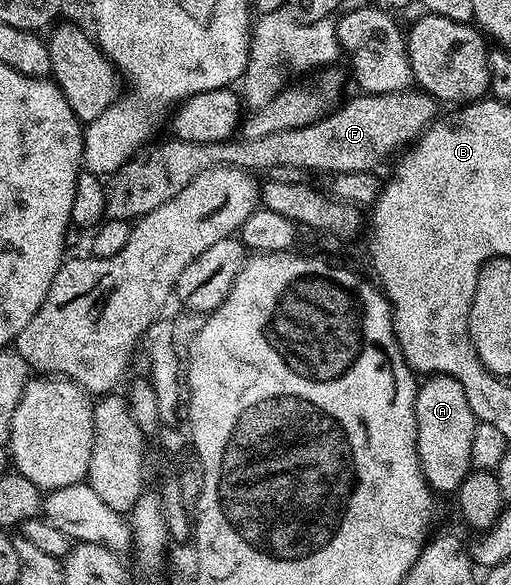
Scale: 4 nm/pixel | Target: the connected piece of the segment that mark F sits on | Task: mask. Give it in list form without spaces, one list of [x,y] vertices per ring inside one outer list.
[[[421,89],[356,95],[307,126],[224,142],[190,142],[174,137],[172,141],[151,146],[126,162],[111,178],[106,216],[127,221],[142,218],[171,200],[200,173],[214,167],[241,167],[252,173],[286,167],[322,171],[327,175],[374,171],[394,149],[415,142],[439,114],[437,100]]]

